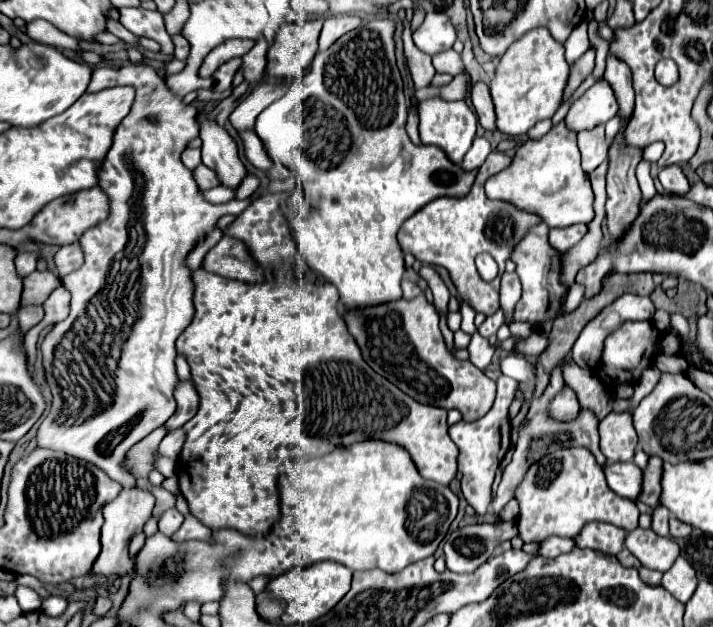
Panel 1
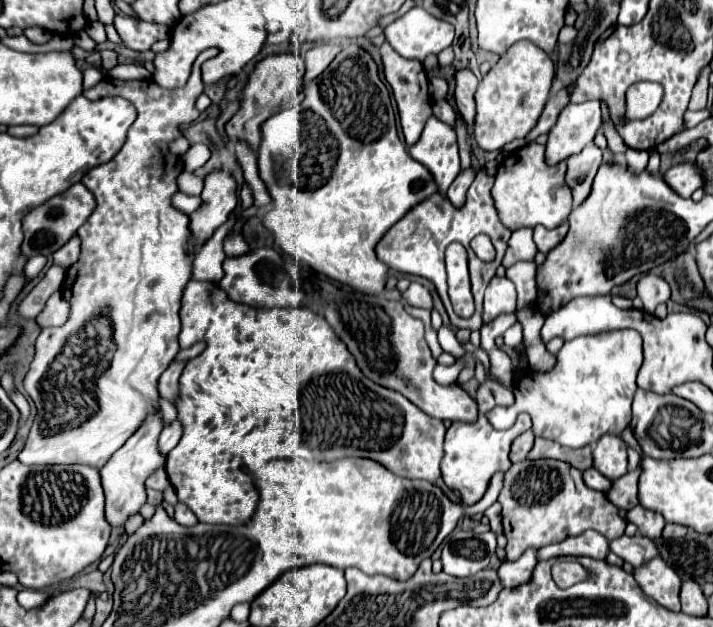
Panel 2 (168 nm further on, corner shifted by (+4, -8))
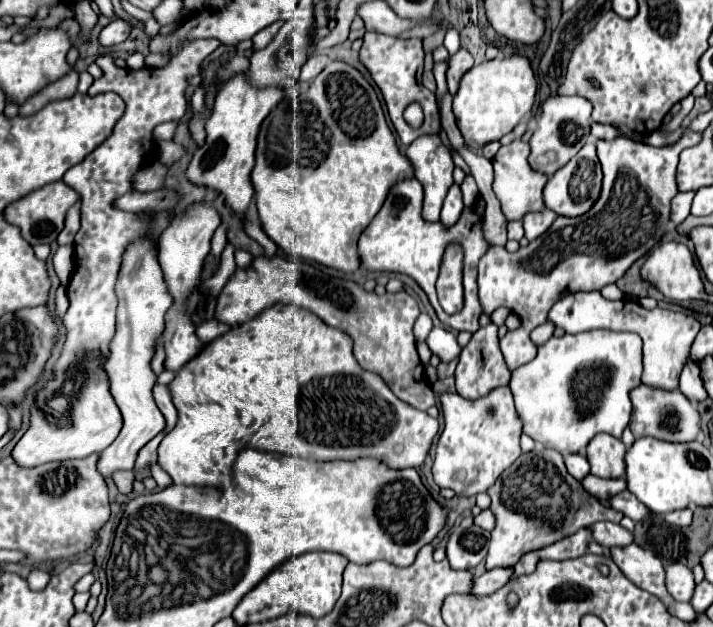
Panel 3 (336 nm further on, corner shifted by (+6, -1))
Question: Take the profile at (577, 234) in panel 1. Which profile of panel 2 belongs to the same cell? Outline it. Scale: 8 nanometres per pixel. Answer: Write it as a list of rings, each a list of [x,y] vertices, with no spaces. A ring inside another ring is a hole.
[[[560,224],[556,230],[548,230],[544,226],[536,226],[534,228],[534,242],[538,246],[540,252],[548,254],[568,232],[568,224]]]

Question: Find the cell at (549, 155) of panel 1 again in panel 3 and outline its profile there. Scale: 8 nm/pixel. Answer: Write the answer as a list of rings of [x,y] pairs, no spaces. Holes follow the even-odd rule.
[[[512,141],[510,145],[500,147],[500,151],[492,159],[492,163],[494,163],[494,185],[492,187],[494,187],[494,193],[500,201],[500,205],[502,205],[502,213],[508,221],[522,219],[526,213],[534,213],[534,211],[544,209],[542,191],[548,181],[548,175],[534,171],[528,163],[528,155],[530,155],[528,143]]]

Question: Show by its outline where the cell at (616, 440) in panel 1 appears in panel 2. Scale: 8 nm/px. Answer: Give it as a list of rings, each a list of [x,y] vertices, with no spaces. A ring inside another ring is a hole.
[[[604,434],[596,442],[592,454],[594,454],[594,468],[608,480],[616,480],[626,474],[628,460],[626,460],[626,444],[622,438],[616,438],[614,434]]]

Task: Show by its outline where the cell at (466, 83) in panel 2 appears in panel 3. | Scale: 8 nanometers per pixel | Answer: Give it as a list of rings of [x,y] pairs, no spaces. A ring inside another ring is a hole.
[[[460,49],[456,55],[452,55],[448,59],[448,89],[450,89],[450,95],[454,97],[458,93],[458,87],[460,87],[460,79],[462,75],[472,69],[474,65],[474,59],[472,55],[466,51],[466,49]]]

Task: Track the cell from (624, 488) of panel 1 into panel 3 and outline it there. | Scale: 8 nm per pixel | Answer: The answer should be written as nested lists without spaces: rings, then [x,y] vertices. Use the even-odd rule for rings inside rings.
[[[564,453],[564,463],[570,475],[574,475],[574,479],[578,481],[582,481],[590,473],[590,463],[582,453]]]

